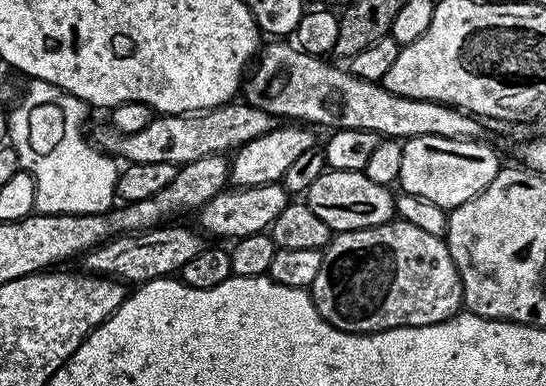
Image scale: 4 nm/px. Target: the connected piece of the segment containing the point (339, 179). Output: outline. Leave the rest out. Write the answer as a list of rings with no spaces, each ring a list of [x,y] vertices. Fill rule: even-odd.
[[[326,169],[305,193],[305,201],[334,233],[378,227],[396,217],[396,197],[391,190],[369,180],[364,171]]]

